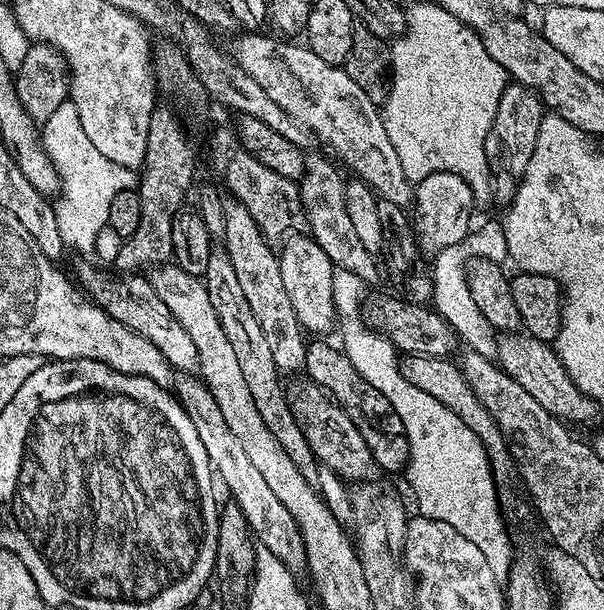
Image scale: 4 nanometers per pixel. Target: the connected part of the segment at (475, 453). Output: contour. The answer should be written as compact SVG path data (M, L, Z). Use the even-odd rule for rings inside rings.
M348 318L344 322L344 355L358 368L362 380L370 384L394 408L398 420L402 420L404 434L408 437L408 486L416 497L416 506L421 515L445 522L454 528L454 532L462 532L470 544L486 556L486 564L490 564L490 572L501 580L507 579L514 559L514 547L508 543L508 534L504 515L500 513L500 501L496 497L496 485L492 479L492 469L484 446L434 396L426 396L422 388L414 388L400 375L398 351L389 338L383 338L363 321Z

